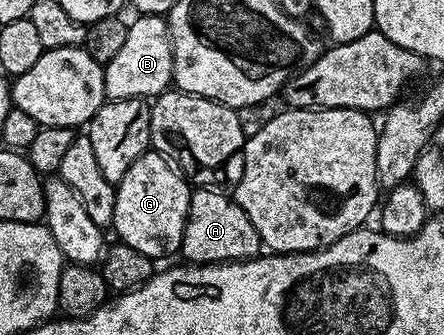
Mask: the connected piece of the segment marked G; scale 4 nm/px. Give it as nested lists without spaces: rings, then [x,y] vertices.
[[[148,151],[135,162],[131,170],[115,186],[115,218],[111,225],[117,231],[120,243],[135,246],[139,254],[154,258],[176,253],[181,246],[183,230],[189,213],[190,181],[160,152]]]

